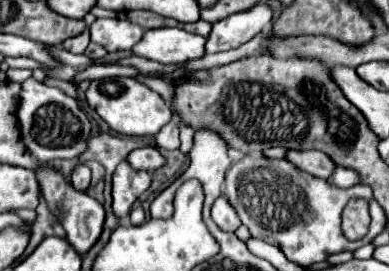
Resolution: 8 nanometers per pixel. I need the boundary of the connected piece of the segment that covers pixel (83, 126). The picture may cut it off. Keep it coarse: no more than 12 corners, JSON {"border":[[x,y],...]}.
{"border":[[27,79],[17,119],[41,163],[87,151],[91,121],[59,87]]}

